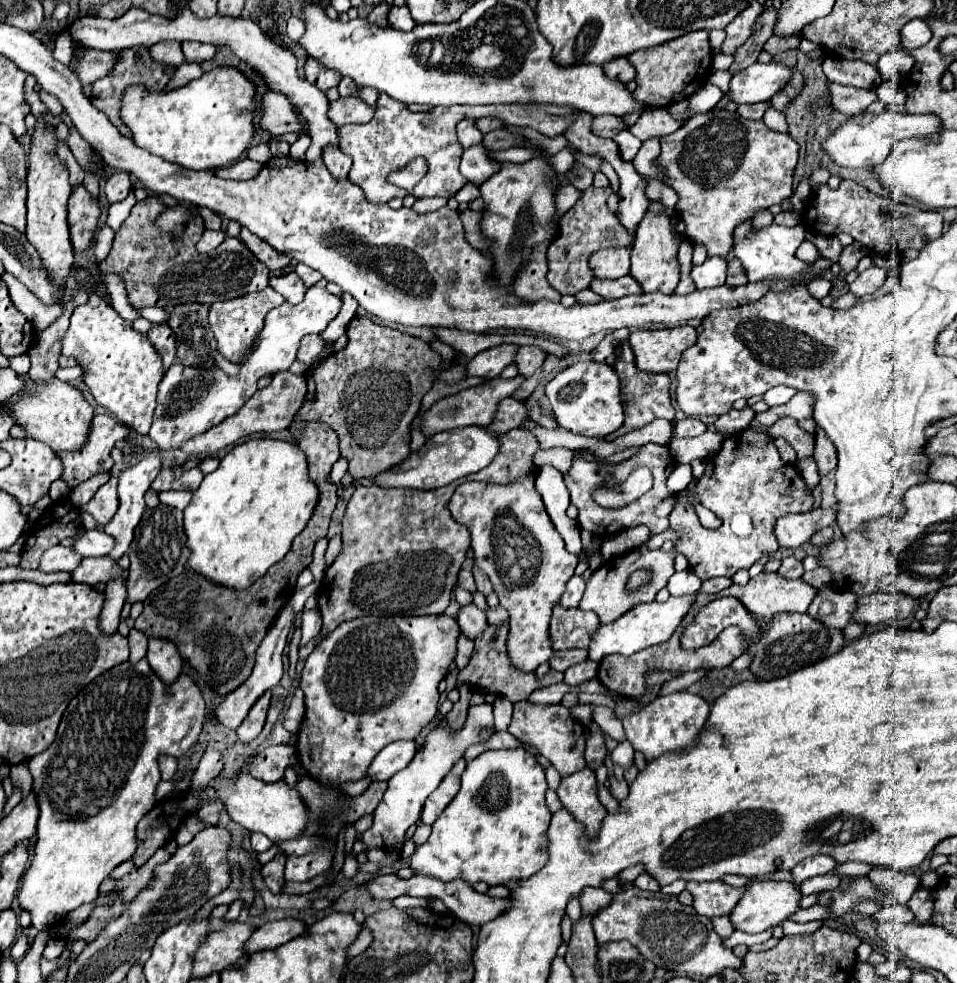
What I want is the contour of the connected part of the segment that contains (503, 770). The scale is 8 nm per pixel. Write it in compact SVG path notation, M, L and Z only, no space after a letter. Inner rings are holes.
M511 748L511 750L487 750L479 754L475 760L467 762L467 768L461 776L461 790L433 824L433 832L429 840L417 846L411 858L411 868L417 874L433 876L443 882L463 878L469 884L487 882L491 886L517 882L533 876L547 862L545 844L547 844L547 828L549 828L551 812L545 806L545 790L547 790L545 772L537 762L537 758L531 756L527 750ZM503 790L507 790L507 800L499 810L489 808L485 800L481 800L481 798L491 798L495 804L497 800L501 800Z

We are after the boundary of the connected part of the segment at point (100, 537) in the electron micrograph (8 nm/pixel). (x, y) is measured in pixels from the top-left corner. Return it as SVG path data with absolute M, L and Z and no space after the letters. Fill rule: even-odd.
M85 530L71 544L79 556L105 556L113 548L113 538L101 530Z

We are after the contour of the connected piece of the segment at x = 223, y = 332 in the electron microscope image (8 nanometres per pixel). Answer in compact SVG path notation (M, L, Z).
M267 286L267 288L261 290L261 292L249 294L249 296L239 296L239 298L233 298L233 300L225 300L225 302L211 304L211 308L209 308L209 326L211 326L213 334L215 334L219 352L221 352L227 360L239 362L239 360L249 352L249 346L253 344L253 340L255 340L257 334L261 332L265 314L267 314L271 308L281 306L281 304L283 304L283 296L281 296L279 292L275 292L271 286Z

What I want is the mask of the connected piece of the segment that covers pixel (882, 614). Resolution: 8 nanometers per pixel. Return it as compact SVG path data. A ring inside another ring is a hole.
M871 594L857 598L857 610L853 622L881 624L893 618L907 618L915 610L915 600L905 594Z

